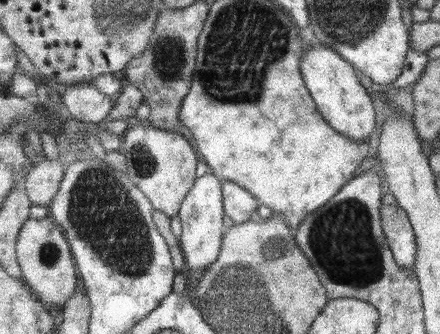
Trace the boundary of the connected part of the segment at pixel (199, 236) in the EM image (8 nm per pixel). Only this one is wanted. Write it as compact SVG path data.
M209 171L199 177L191 187L186 198L183 200L183 207L179 214L183 225L183 236L181 244L183 245L183 256L185 264L192 270L192 276L201 280L205 269L220 257L224 243L225 213L223 213L223 195L222 185L217 181L217 176Z

